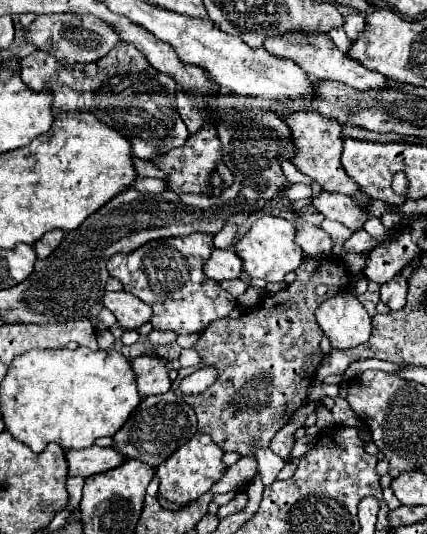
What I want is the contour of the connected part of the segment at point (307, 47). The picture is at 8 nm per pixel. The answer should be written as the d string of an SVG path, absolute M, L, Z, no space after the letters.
M283 34L283 38L267 38L265 40L265 50L289 58L295 64L299 64L313 82L323 82L323 80L337 80L343 82L355 90L387 90L387 78L383 78L379 72L363 68L355 60L345 60L345 54L337 50L333 40L327 34Z

